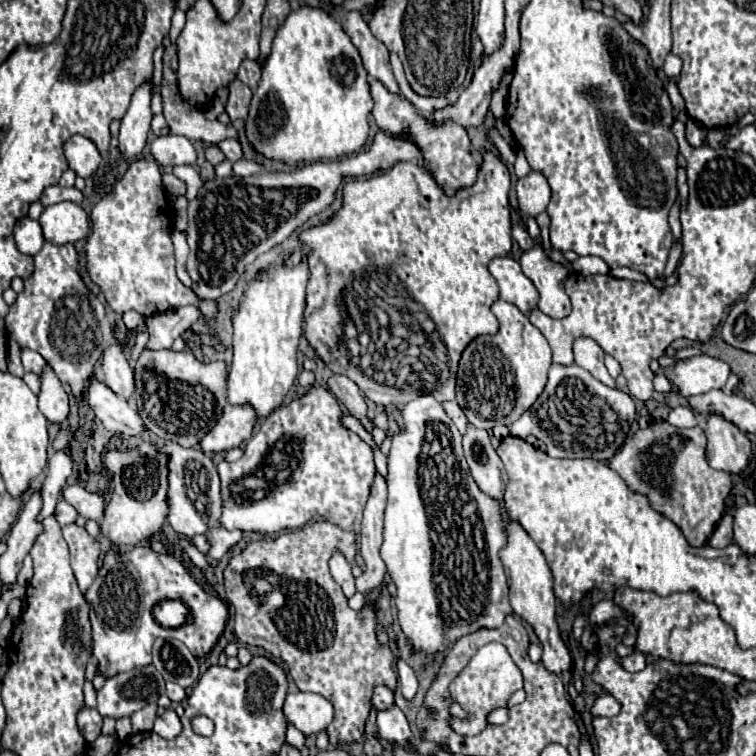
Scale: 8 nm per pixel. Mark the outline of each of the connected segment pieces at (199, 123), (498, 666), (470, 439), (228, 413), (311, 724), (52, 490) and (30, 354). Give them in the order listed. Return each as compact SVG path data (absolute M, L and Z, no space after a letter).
M170 44L164 52L164 80L162 80L162 98L164 98L164 118L170 134L186 136L188 140L202 140L206 144L218 144L220 140L232 136L236 138L236 130L232 126L224 126L218 120L210 122L204 118L202 110L192 108L178 90L176 84L176 46Z
M490 642L482 646L482 650L476 652L476 656L468 662L468 666L462 670L462 674L450 684L454 700L468 712L468 722L462 722L458 718L452 720L452 728L458 734L478 734L486 728L486 714L494 708L502 708L508 704L510 696L522 688L522 674L518 666L512 662L508 650L500 642Z
M468 424L468 430L464 434L464 456L480 490L502 502L502 492L508 476L502 460L490 444L490 436L486 430Z
M226 406L216 426L200 440L200 448L206 454L226 452L242 446L254 432L256 414L250 406Z
M314 692L288 694L284 702L284 716L304 736L322 732L334 718L332 704Z
M54 452L48 462L48 476L46 476L44 486L40 490L42 510L40 510L38 520L44 520L46 516L54 514L58 496L66 484L66 478L70 476L70 472L72 472L72 458L64 452Z
M28 348L22 350L22 366L24 366L24 372L34 372L40 378L44 374L44 364L46 364L46 360L38 352L28 350Z

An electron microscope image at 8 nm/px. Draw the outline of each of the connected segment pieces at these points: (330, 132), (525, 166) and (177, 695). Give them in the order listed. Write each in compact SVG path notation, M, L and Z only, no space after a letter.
M296 8L288 14L286 22L274 36L272 52L262 66L262 78L252 94L244 134L258 154L286 166L296 166L298 162L336 160L364 148L370 110L372 98L366 70L348 34L328 12L316 8Z
M518 148L516 150L516 161L514 163L515 174L518 178L526 176L531 168L526 160L526 157L522 149Z
M166 682L166 696L172 700L172 702L182 702L186 698L186 690L174 682Z

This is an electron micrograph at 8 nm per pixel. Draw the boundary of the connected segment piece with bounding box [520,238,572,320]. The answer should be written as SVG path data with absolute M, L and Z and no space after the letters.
M538 238L534 242L534 248L522 254L520 266L522 266L522 272L534 282L540 294L538 308L546 316L556 320L568 316L568 312L572 310L572 304L564 292L564 280L570 270L548 260L544 250L538 244Z

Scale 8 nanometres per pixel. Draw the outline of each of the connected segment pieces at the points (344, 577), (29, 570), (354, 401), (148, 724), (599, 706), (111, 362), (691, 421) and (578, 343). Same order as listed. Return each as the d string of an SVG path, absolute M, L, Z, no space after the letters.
M334 552L332 558L330 558L330 572L332 572L332 578L342 586L346 598L350 598L356 588L354 588L354 576L350 572L350 562L346 560L346 556L342 552Z
M25 557L22 568L17 577L17 583L21 586L26 586L33 576L33 561L31 557Z
M330 376L328 378L328 390L348 408L348 410L358 410L360 408L360 420L366 426L368 432L372 432L372 422L366 418L366 402L360 392L360 388L348 380L346 376Z
M150 703L148 706L144 706L140 712L134 712L132 714L132 728L134 732L148 732L152 730L152 724L156 720L157 705Z
M602 694L600 698L596 698L592 706L594 716L616 716L618 712L620 712L620 702L612 694Z
M110 344L104 350L102 358L102 370L104 370L104 384L114 390L118 396L130 398L134 392L134 372L128 364L128 358L124 354L122 344Z
M676 406L676 408L672 408L672 412L670 412L670 416L668 416L668 422L670 422L672 426L676 426L676 428L692 428L692 426L698 424L692 408L686 408L686 406Z
M580 336L574 340L574 362L582 368L586 368L594 378L598 378L606 386L614 386L612 376L608 374L604 366L604 352L602 348L586 336Z

